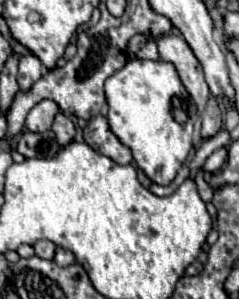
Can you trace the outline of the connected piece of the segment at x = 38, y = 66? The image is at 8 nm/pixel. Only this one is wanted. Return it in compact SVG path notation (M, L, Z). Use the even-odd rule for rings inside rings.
M24 55L18 63L18 87L20 91L30 91L30 87L42 77L42 63L36 55Z

